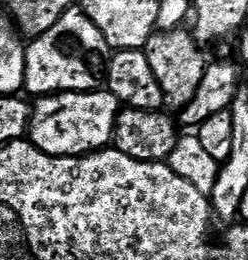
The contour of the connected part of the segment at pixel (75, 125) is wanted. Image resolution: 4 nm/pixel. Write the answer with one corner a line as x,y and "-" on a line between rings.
106,88
67,90
63,94
44,94
31,111
29,140
41,152
58,158
82,158
112,145
121,104

